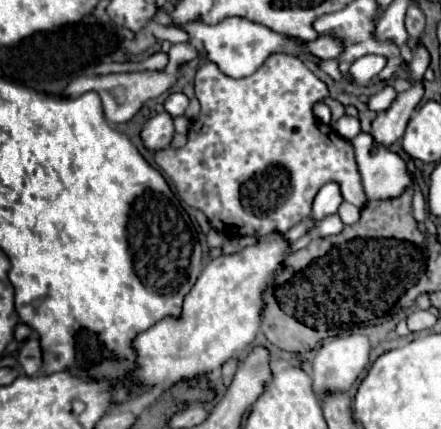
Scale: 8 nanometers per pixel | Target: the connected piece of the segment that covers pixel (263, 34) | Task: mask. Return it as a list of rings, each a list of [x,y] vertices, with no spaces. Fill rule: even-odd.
[[[224,18],[224,22],[218,22],[216,26],[204,26],[204,22],[188,22],[188,26],[178,28],[188,32],[190,40],[194,40],[200,48],[204,46],[206,60],[216,64],[218,70],[230,78],[252,76],[272,54],[290,54],[290,56],[312,54],[320,60],[330,60],[342,52],[342,46],[332,36],[320,36],[316,40],[300,40],[294,36],[282,36],[274,30],[268,30],[266,26],[250,22],[248,18]]]

